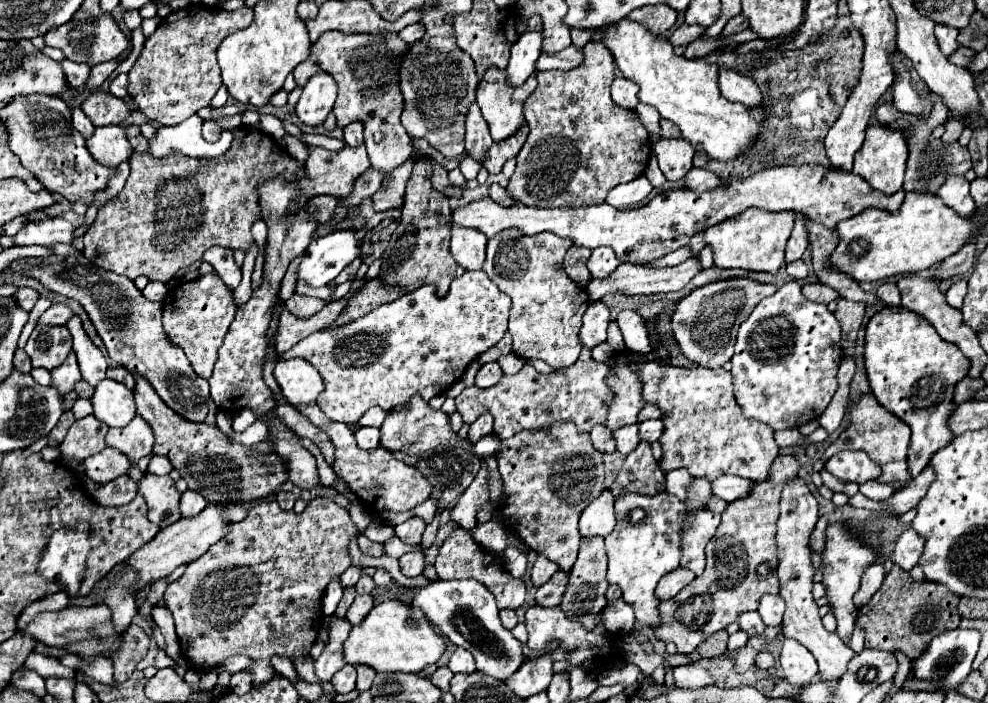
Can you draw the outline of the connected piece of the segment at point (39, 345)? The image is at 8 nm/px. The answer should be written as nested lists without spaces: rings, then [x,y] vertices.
[[[36,325],[28,343],[26,353],[32,359],[34,367],[56,369],[72,351],[72,335],[68,329],[56,325]]]

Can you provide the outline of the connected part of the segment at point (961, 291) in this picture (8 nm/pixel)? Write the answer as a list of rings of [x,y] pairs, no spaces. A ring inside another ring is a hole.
[[[960,279],[960,281],[956,281],[956,283],[950,285],[950,289],[946,291],[948,305],[952,305],[954,309],[960,309],[962,307],[962,301],[966,297],[966,285],[968,285],[966,279]]]

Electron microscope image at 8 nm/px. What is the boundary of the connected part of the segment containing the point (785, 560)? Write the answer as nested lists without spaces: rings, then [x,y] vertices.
[[[794,477],[784,485],[782,499],[780,499],[780,519],[778,519],[778,547],[780,547],[780,597],[786,601],[784,611],[784,623],[782,623],[782,635],[788,639],[800,641],[818,661],[820,665],[820,679],[834,683],[844,675],[844,669],[848,669],[848,661],[852,659],[854,651],[842,643],[842,639],[836,633],[828,633],[822,627],[822,619],[818,615],[818,607],[812,599],[812,551],[810,551],[810,535],[814,531],[814,525],[818,521],[818,503],[814,495],[810,493],[808,485]]]

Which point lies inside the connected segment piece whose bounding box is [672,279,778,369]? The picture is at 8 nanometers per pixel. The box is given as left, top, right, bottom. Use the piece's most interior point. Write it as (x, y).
(705, 323)

